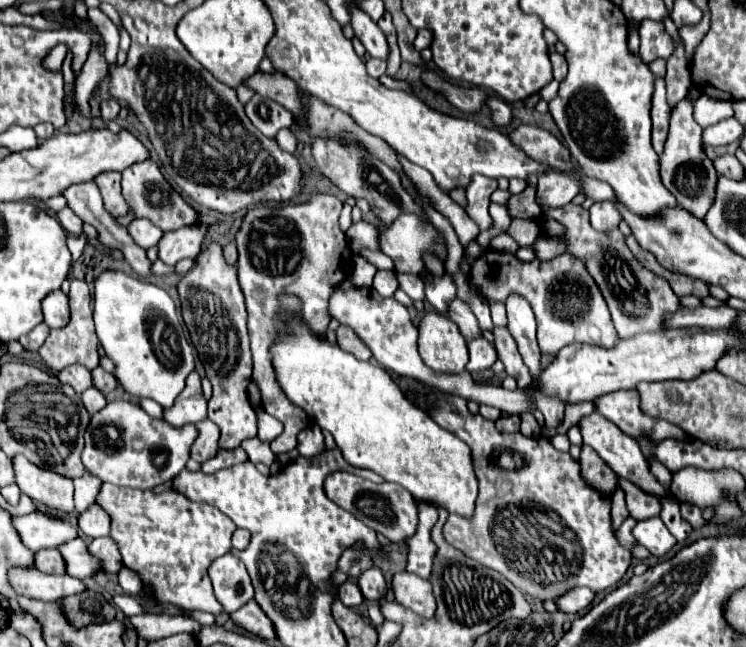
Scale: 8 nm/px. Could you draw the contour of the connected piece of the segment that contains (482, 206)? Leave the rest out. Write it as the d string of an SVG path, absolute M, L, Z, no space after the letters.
M482 175L472 177L472 183L466 187L466 197L468 197L466 213L476 221L480 231L486 231L492 227L488 205L490 205L490 195L496 187L498 187L496 179L488 179Z

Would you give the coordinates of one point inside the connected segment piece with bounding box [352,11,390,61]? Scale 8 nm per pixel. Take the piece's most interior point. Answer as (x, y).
(366, 30)

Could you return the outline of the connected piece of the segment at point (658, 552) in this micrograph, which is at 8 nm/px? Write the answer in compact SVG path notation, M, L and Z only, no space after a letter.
M660 517L638 521L636 527L632 529L632 533L634 533L636 541L640 545L644 545L656 557L666 555L676 545L674 535L666 529L666 525L662 523Z

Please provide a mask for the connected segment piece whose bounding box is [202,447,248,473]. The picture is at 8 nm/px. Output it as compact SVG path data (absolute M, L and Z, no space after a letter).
M236 449L236 451L218 451L218 455L206 463L202 463L202 473L212 473L224 467L232 467L238 463L244 463L248 457L244 453L244 449Z

